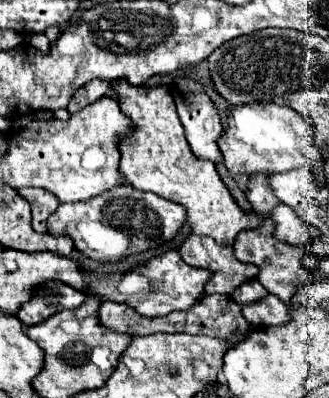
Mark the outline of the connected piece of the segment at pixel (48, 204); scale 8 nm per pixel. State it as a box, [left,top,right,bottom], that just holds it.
[18,188,57,234]

